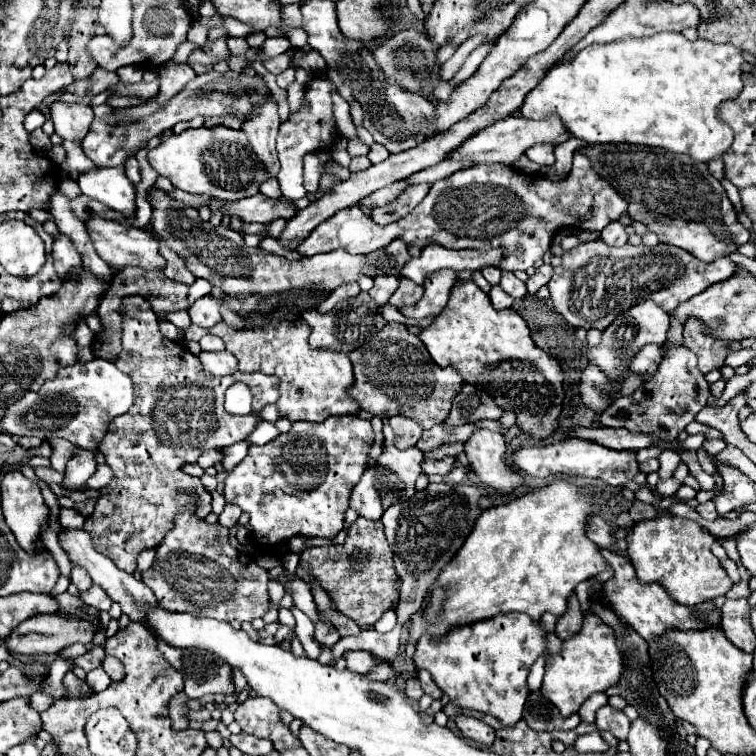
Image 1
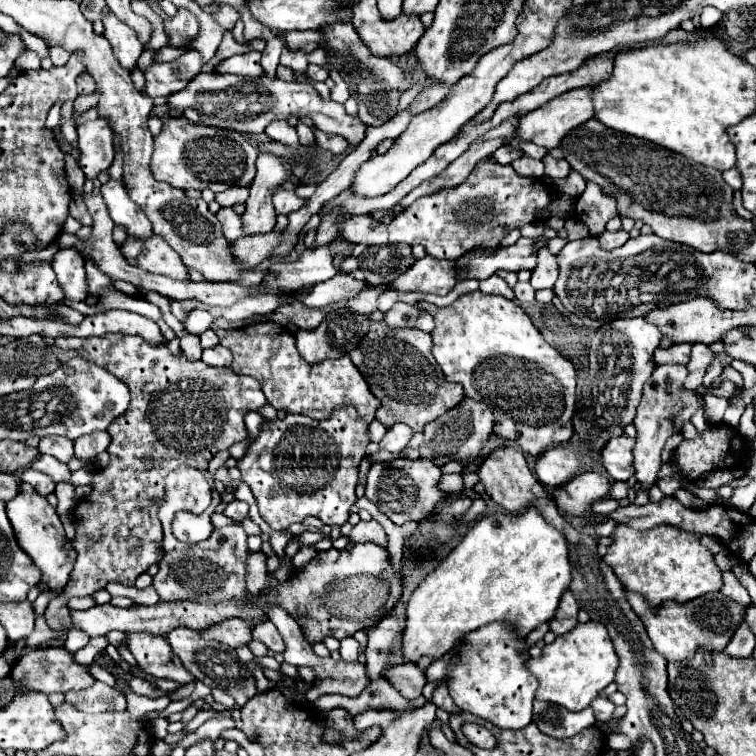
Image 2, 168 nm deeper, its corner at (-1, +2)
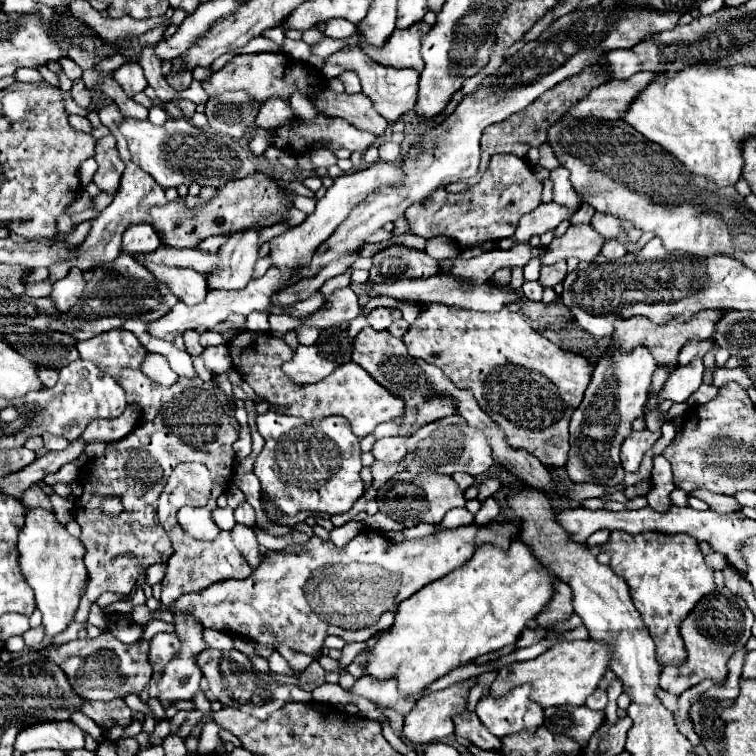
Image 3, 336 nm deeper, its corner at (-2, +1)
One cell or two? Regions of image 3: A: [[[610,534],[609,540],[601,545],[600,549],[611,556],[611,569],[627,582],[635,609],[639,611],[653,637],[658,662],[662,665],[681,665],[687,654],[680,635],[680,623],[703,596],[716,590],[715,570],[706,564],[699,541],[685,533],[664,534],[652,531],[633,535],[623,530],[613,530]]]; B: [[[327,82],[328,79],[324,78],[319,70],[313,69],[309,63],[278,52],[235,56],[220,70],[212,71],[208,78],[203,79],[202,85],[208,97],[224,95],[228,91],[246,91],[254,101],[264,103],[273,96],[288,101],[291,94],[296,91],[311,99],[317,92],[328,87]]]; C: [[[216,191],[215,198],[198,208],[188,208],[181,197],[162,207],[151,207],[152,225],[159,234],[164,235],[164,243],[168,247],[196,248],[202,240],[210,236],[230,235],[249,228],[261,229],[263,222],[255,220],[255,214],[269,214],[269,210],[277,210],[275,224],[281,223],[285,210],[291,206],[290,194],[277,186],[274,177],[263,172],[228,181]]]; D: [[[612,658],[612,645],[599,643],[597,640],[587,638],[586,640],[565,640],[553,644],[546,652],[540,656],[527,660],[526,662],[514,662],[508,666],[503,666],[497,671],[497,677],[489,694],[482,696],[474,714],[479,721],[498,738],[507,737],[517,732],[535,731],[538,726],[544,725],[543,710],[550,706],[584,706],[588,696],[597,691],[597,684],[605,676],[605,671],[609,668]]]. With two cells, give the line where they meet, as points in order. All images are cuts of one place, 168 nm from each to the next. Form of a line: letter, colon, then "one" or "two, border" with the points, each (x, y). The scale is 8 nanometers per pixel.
A: one
B: one
C: one
D: two, border (490, 694), (503, 695), (513, 687), (526, 682), (531, 687), (530, 697), (543, 709)

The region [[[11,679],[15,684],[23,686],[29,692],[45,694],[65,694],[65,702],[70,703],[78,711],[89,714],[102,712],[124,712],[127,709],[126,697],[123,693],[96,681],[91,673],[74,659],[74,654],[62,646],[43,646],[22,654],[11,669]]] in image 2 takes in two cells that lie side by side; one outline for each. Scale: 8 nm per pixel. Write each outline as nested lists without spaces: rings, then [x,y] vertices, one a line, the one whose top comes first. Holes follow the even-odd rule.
[[[43,646],[22,654],[11,669],[11,679],[29,692],[66,694],[93,684],[91,673],[74,659],[74,654],[62,646]]]
[[[94,680],[88,688],[70,691],[65,694],[65,702],[70,703],[78,711],[89,714],[102,712],[124,712],[127,709],[126,697],[123,693],[106,685],[106,682]]]

